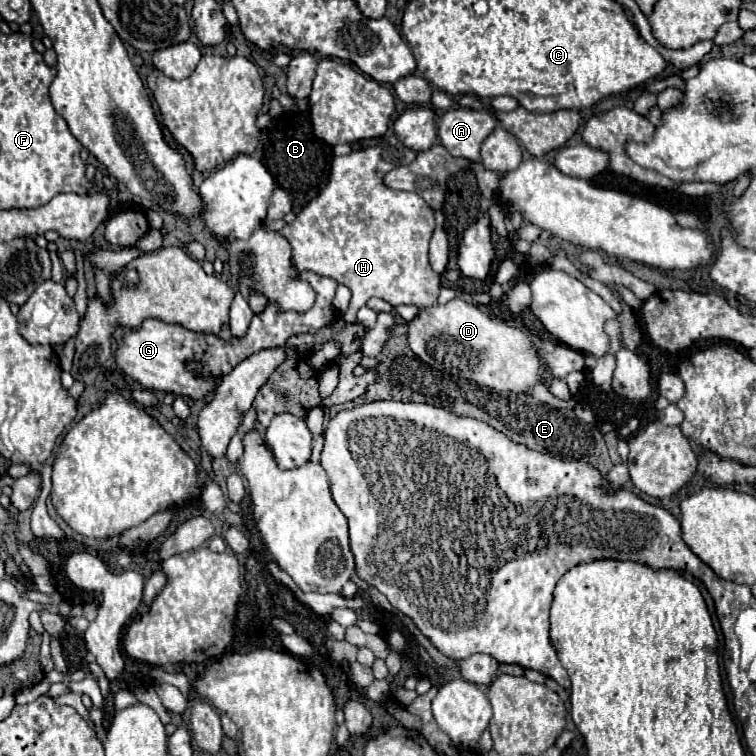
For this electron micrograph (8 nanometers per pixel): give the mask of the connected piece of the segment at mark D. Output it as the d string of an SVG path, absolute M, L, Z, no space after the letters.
M463 300L421 310L417 318L407 322L407 344L431 368L499 392L527 392L539 380L545 380L539 376L537 352L521 330L491 320L477 306Z

